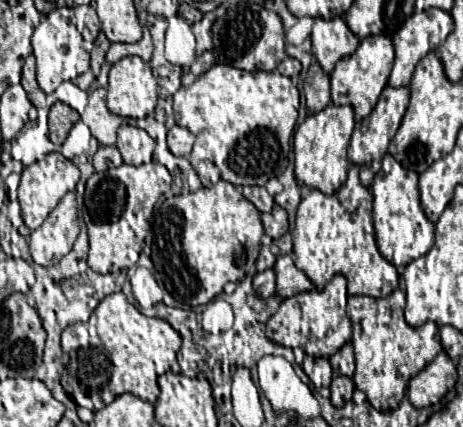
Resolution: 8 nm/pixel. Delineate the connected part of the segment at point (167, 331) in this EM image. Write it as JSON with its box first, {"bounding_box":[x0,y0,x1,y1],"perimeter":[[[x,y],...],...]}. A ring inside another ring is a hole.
{"bounding_box":[79,292,181,402],"perimeter":[[[115,292],[99,302],[95,312],[89,318],[89,324],[79,324],[81,344],[99,344],[99,348],[107,348],[107,356],[115,360],[115,368],[119,368],[119,388],[123,394],[135,394],[141,400],[155,402],[159,396],[157,376],[171,369],[171,362],[181,346],[181,336],[175,332],[169,322],[159,318],[143,316],[123,292]],[[143,354],[143,356],[141,356]]]}

